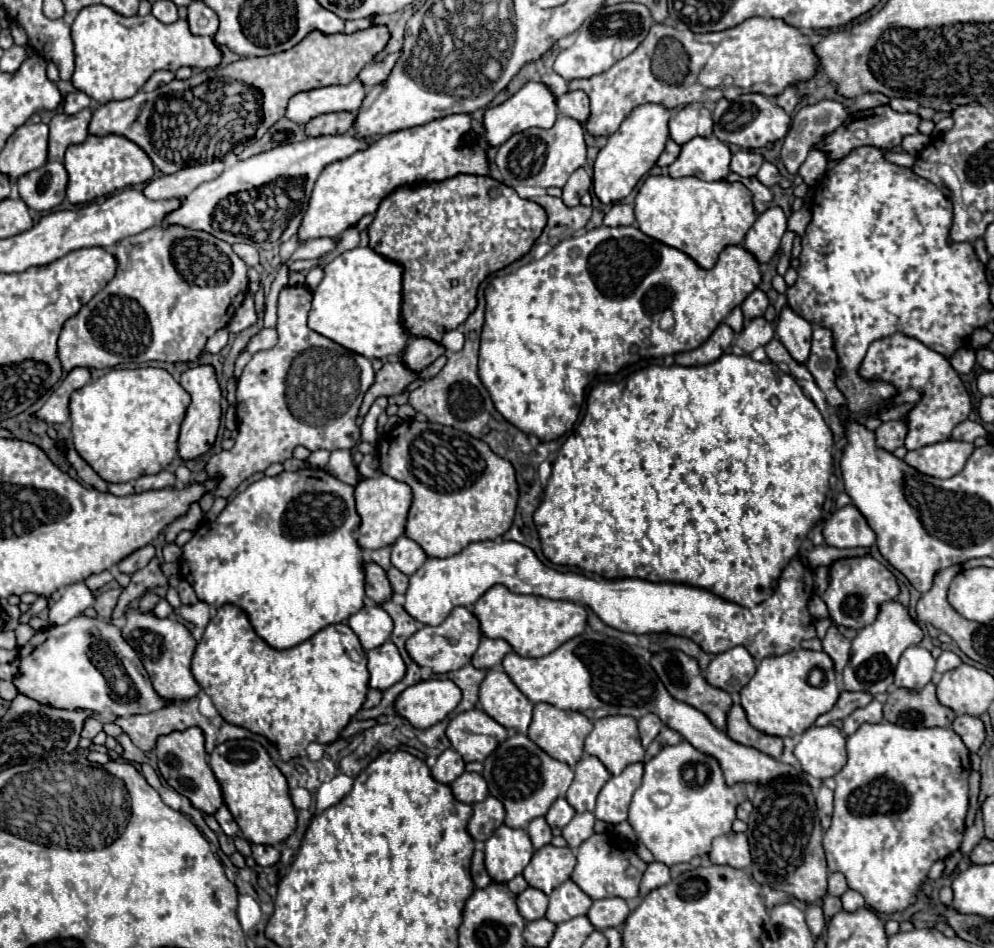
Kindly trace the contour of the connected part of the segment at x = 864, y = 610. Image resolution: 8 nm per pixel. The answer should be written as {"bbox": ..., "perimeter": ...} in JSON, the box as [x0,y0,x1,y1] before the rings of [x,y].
{"bbox":[823,554,899,630],"perimeter":[[[867,554],[857,558],[841,558],[831,564],[831,580],[829,580],[829,588],[823,594],[823,600],[829,608],[829,616],[833,624],[861,630],[877,618],[879,606],[883,602],[895,600],[897,594],[899,594],[899,584],[895,574],[885,564],[881,564],[871,554]]]}

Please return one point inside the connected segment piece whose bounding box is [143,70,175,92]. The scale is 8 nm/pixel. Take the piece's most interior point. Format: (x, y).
(162, 77)

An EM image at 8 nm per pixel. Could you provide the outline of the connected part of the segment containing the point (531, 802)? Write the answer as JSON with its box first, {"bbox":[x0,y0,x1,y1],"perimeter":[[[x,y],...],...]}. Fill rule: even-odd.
{"bbox":[483,734,573,830],"perimeter":[[[525,734],[509,736],[483,764],[485,764],[483,778],[489,784],[491,796],[503,802],[507,810],[505,824],[509,828],[525,830],[533,818],[545,816],[551,804],[561,796],[561,786],[565,786],[567,792],[569,784],[573,782],[573,770],[565,762],[551,758]]]}

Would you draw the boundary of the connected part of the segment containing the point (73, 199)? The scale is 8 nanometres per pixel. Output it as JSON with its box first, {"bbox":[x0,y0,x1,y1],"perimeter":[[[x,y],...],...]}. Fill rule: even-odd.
{"bbox":[63,134,153,204],"perimeter":[[[109,134],[109,136],[87,136],[85,142],[73,144],[65,150],[63,166],[69,172],[67,198],[71,204],[85,204],[97,200],[101,196],[109,196],[125,186],[145,184],[153,178],[153,162],[149,156],[125,136]]]}

